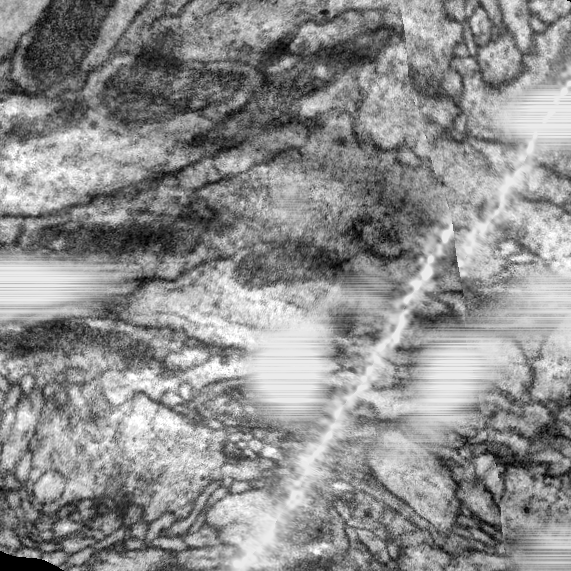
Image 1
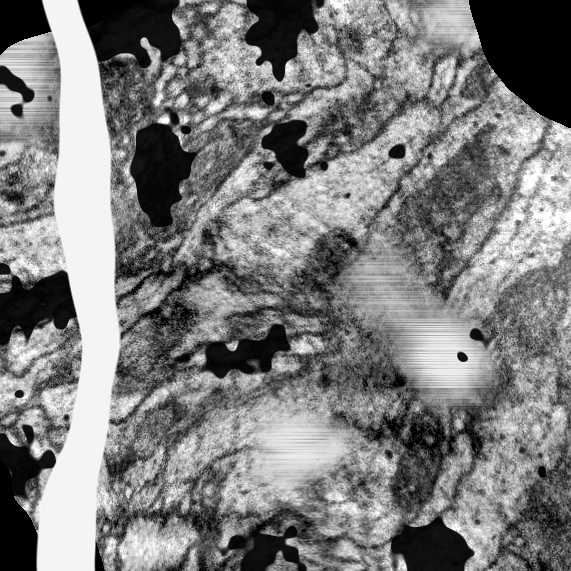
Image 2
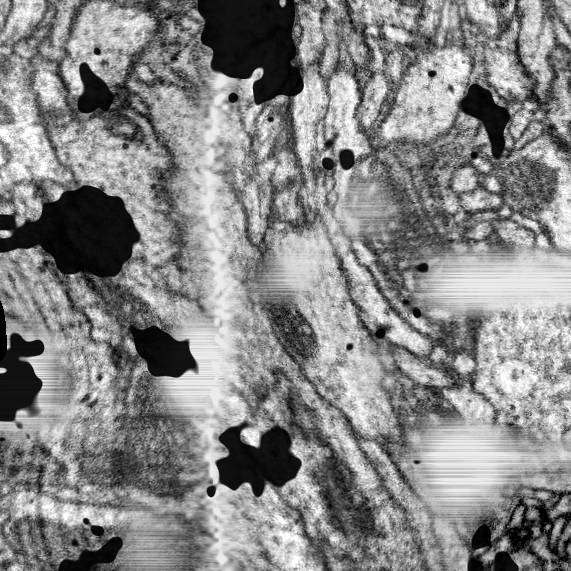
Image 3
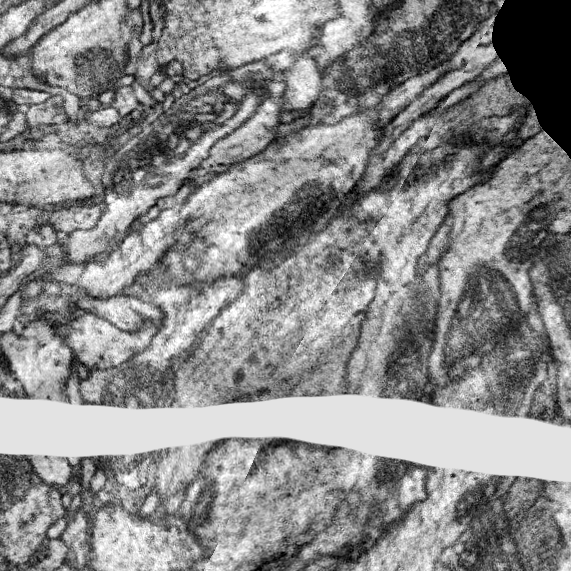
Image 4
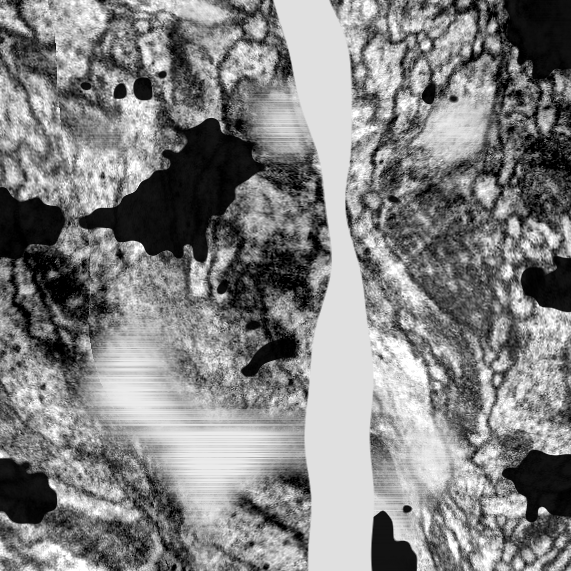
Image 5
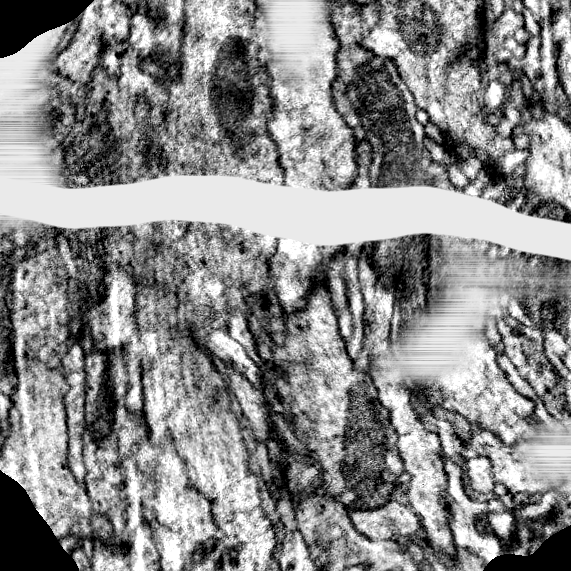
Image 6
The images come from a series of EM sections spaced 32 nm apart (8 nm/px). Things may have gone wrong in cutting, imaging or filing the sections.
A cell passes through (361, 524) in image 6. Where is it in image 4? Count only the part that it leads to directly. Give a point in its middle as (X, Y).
(94, 341)

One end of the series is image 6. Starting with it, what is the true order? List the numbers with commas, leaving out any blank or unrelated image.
6, 5, 2, 1, 3, 4

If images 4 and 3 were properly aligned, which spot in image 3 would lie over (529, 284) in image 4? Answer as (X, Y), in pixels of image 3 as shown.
(163, 510)

